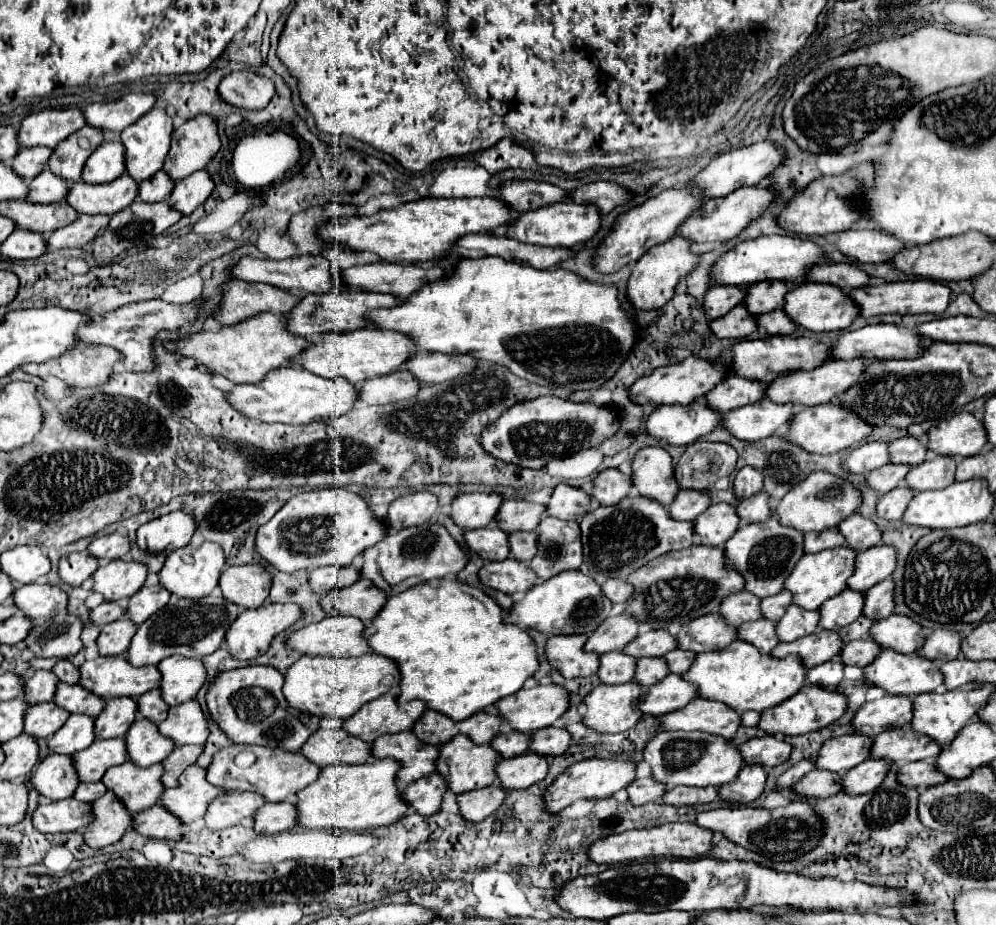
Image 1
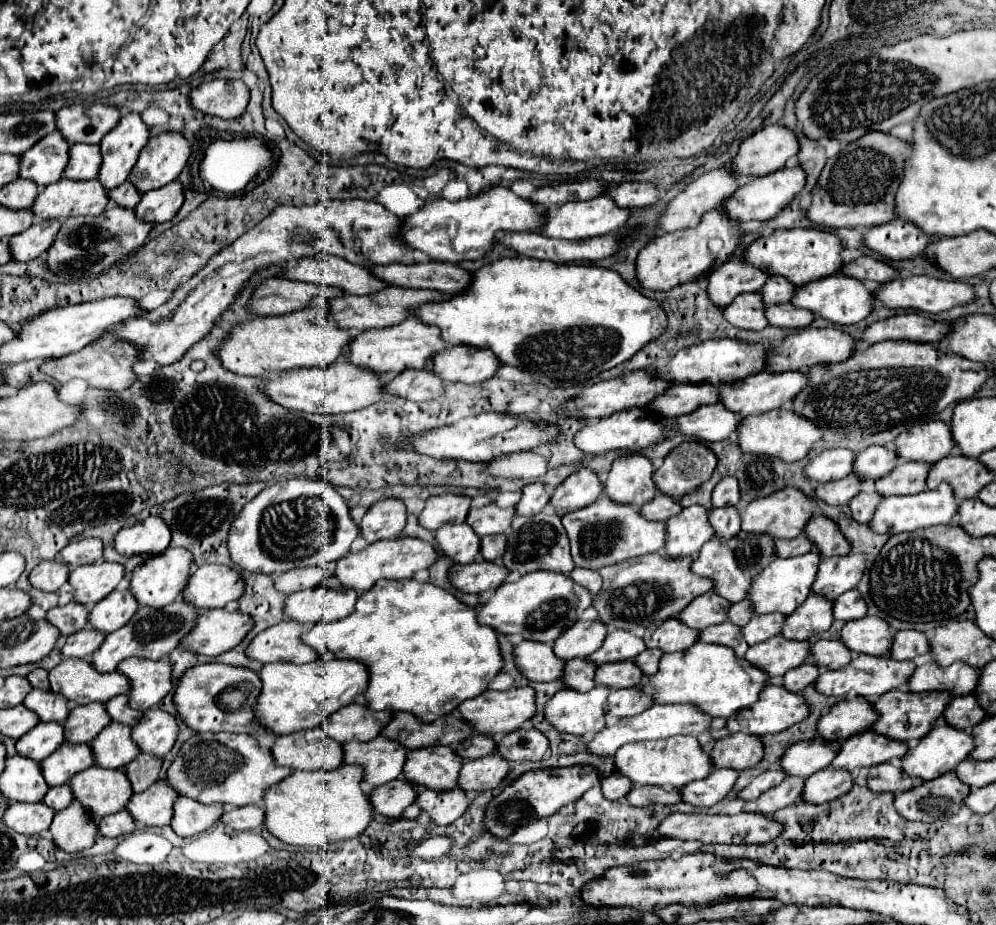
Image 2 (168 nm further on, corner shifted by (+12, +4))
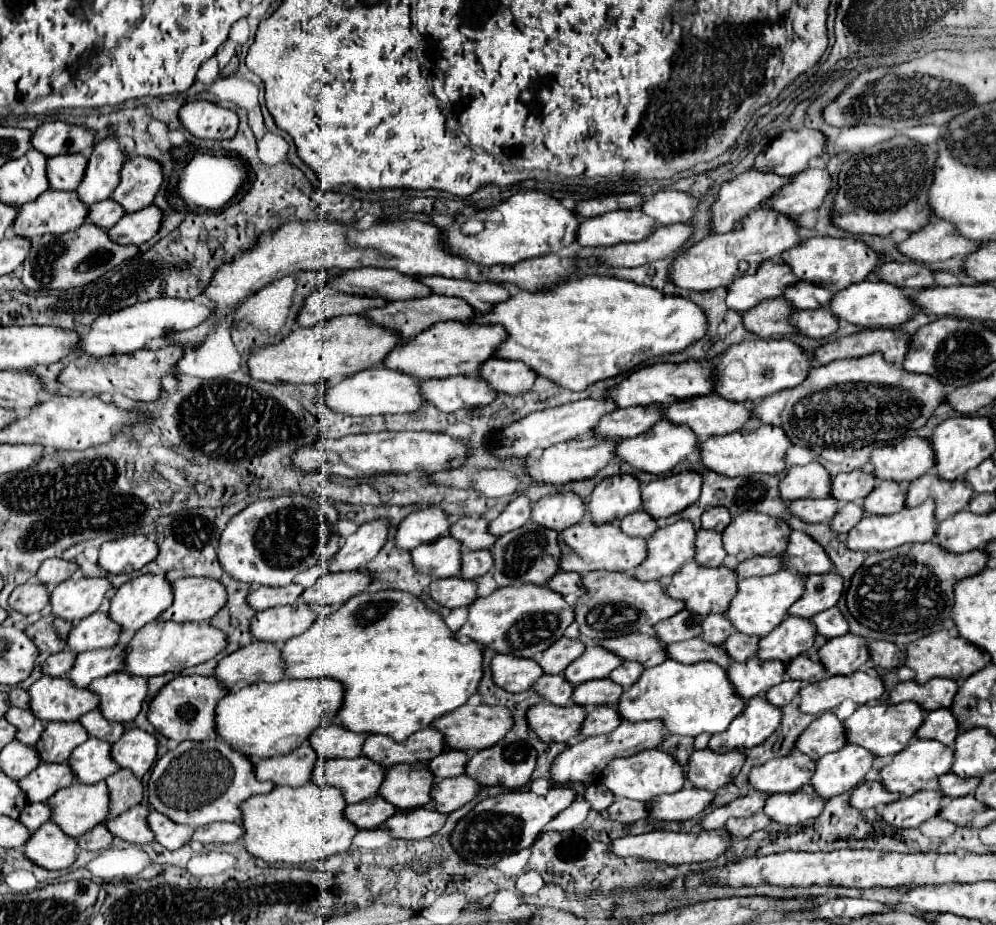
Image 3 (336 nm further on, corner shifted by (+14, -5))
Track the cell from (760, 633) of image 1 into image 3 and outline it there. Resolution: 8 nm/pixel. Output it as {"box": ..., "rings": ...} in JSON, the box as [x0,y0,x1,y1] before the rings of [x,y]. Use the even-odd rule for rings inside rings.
{"box":[665,638,731,666],"rings":[[[691,638],[685,642],[677,642],[677,644],[665,644],[665,654],[667,658],[673,658],[681,664],[697,664],[697,662],[715,662],[719,666],[727,666],[731,664],[729,656],[725,656],[725,652],[719,646],[707,644],[701,638]]]}

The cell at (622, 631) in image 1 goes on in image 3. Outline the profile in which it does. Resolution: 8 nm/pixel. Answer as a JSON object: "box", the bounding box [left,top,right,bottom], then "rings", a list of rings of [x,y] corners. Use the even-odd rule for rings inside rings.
{"box":[537,638,585,674],"rings":[[[561,638],[553,646],[549,646],[545,654],[537,658],[537,664],[545,674],[561,674],[575,658],[583,654],[583,650],[585,650],[585,644],[581,640]]]}

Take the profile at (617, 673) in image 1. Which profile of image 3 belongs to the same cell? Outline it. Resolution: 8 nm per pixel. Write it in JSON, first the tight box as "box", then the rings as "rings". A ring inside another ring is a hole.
{"box":[533,674,573,706],"rings":[[[543,674],[533,684],[533,690],[555,706],[567,706],[573,694],[573,686],[563,678],[563,674]]]}

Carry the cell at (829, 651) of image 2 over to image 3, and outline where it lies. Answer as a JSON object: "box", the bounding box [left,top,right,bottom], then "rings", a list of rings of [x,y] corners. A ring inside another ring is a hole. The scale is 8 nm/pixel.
{"box":[787,656,825,682],"rings":[[[805,656],[793,658],[793,662],[787,664],[787,678],[801,680],[801,682],[817,682],[825,676],[825,668],[817,660],[809,660]]]}

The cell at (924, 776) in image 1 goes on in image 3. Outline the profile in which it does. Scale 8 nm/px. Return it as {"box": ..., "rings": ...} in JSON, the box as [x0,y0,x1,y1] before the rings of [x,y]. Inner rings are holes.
{"box":[851,782,899,810],"rings":[[[865,782],[861,786],[857,786],[851,794],[851,806],[857,810],[865,810],[865,808],[877,808],[883,806],[887,802],[897,800],[899,796],[893,792],[887,792],[881,782]]]}

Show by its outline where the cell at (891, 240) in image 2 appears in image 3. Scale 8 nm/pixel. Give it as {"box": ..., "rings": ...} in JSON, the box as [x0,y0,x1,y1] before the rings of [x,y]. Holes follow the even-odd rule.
{"box":[899,220,979,262],"rings":[[[933,220],[919,232],[911,234],[909,240],[899,244],[899,250],[915,262],[941,262],[953,256],[969,256],[979,248],[979,242],[961,238],[951,222]]]}

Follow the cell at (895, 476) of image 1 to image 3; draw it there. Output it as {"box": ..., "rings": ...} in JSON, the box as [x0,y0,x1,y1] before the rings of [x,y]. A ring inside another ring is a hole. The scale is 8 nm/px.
{"box":[789,496,839,524],"rings":[[[831,496],[827,498],[817,498],[817,500],[809,500],[809,498],[801,498],[791,502],[789,512],[797,518],[801,518],[803,522],[811,522],[811,524],[827,524],[833,514],[837,512],[839,502]]]}

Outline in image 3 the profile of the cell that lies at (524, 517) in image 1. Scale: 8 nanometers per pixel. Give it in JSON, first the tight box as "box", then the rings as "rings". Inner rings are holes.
{"box":[449,516,495,550],"rings":[[[461,516],[455,524],[451,524],[449,536],[457,538],[457,542],[461,542],[465,550],[491,548],[495,544],[495,536],[487,532],[487,524],[489,522],[485,518]]]}

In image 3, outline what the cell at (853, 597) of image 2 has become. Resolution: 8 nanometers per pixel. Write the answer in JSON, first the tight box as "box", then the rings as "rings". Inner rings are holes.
{"box":[811,606,849,638],"rings":[[[833,606],[829,610],[823,610],[821,614],[815,614],[811,618],[815,630],[819,636],[825,636],[825,638],[835,638],[835,636],[843,636],[849,632],[849,626],[845,622],[845,618],[841,616],[841,612]]]}

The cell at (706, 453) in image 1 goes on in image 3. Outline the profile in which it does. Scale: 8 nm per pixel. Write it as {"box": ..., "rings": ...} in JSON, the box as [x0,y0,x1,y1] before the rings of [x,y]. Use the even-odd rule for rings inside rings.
{"box":[643,472,701,518],"rings":[[[681,472],[667,478],[659,478],[643,486],[643,510],[659,518],[669,518],[691,506],[701,494],[701,476],[697,472]]]}

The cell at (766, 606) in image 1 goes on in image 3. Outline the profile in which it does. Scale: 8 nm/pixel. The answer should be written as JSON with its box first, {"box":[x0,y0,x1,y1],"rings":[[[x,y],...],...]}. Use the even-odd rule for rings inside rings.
{"box":[701,614,733,644],"rings":[[[711,614],[703,620],[701,624],[703,632],[701,632],[701,640],[709,642],[709,644],[721,644],[729,634],[733,634],[733,626],[727,618],[723,618],[723,614]]]}

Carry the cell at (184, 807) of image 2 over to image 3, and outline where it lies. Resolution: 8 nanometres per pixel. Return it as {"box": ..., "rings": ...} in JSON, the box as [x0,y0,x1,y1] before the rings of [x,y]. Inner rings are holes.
{"box":[147,810,193,850],"rings":[[[155,810],[149,812],[147,826],[149,826],[149,830],[153,830],[155,840],[167,850],[181,848],[183,844],[189,842],[191,834],[193,834],[191,826],[177,826],[175,822],[171,822],[169,818],[165,818],[163,814],[159,814]]]}

